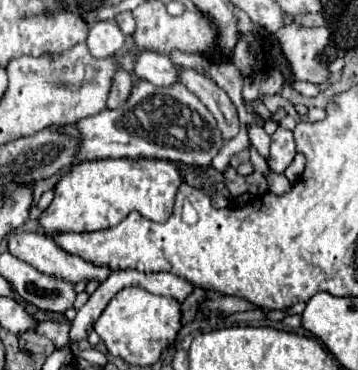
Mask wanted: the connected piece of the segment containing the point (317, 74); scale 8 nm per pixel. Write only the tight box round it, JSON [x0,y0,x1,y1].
[274,21,330,85]

